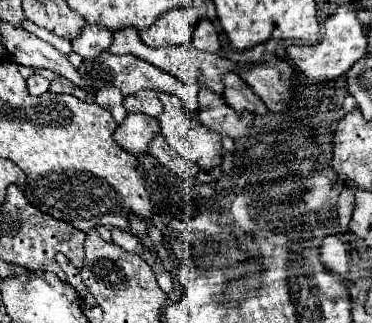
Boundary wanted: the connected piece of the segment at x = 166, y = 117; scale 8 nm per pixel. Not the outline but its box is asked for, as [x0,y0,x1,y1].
[157,91,221,169]

